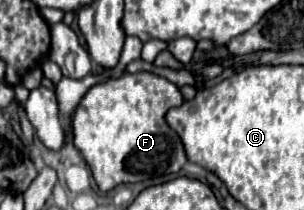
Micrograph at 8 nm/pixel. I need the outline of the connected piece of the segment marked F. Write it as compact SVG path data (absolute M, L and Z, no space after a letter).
M126 73L120 79L94 85L78 103L74 115L74 145L84 155L100 191L122 183L138 183L174 175L188 161L182 139L166 123L166 113L184 103L180 89L152 73Z

